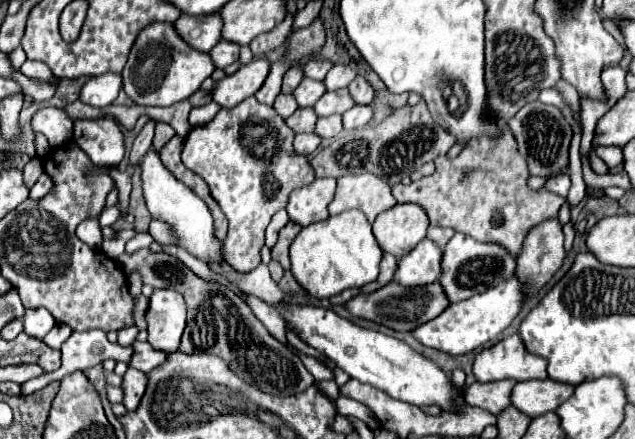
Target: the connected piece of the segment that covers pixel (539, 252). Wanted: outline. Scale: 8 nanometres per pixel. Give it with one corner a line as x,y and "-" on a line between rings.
559,218
543,220
529,230
523,250
517,256
517,276
529,284
529,296
537,294
563,264
563,238

